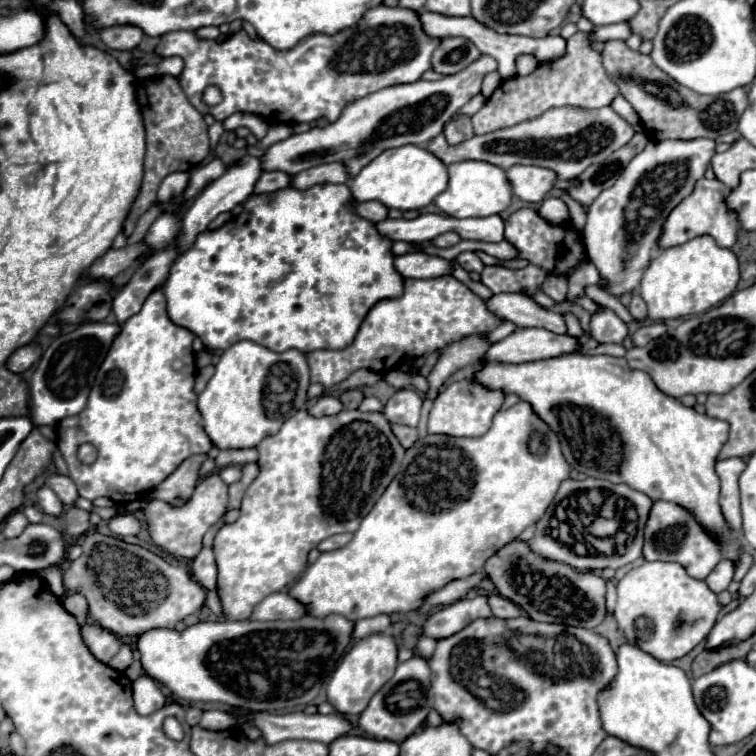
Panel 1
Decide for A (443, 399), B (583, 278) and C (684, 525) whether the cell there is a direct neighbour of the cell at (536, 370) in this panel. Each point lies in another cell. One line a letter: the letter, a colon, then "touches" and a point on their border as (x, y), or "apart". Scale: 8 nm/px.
A: touches (489, 388)
B: apart
C: touches (695, 520)

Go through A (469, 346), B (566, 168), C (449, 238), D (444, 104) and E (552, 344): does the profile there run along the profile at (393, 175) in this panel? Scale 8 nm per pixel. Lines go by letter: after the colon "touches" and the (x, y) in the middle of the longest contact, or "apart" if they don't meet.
A: apart
B: touches (436, 156)
C: apart
D: touches (383, 151)
E: apart

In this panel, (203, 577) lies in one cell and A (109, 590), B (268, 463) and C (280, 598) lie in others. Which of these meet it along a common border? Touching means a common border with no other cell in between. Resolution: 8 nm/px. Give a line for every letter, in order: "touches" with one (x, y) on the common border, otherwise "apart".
A: touches (197, 581)
B: touches (216, 567)
C: apart

